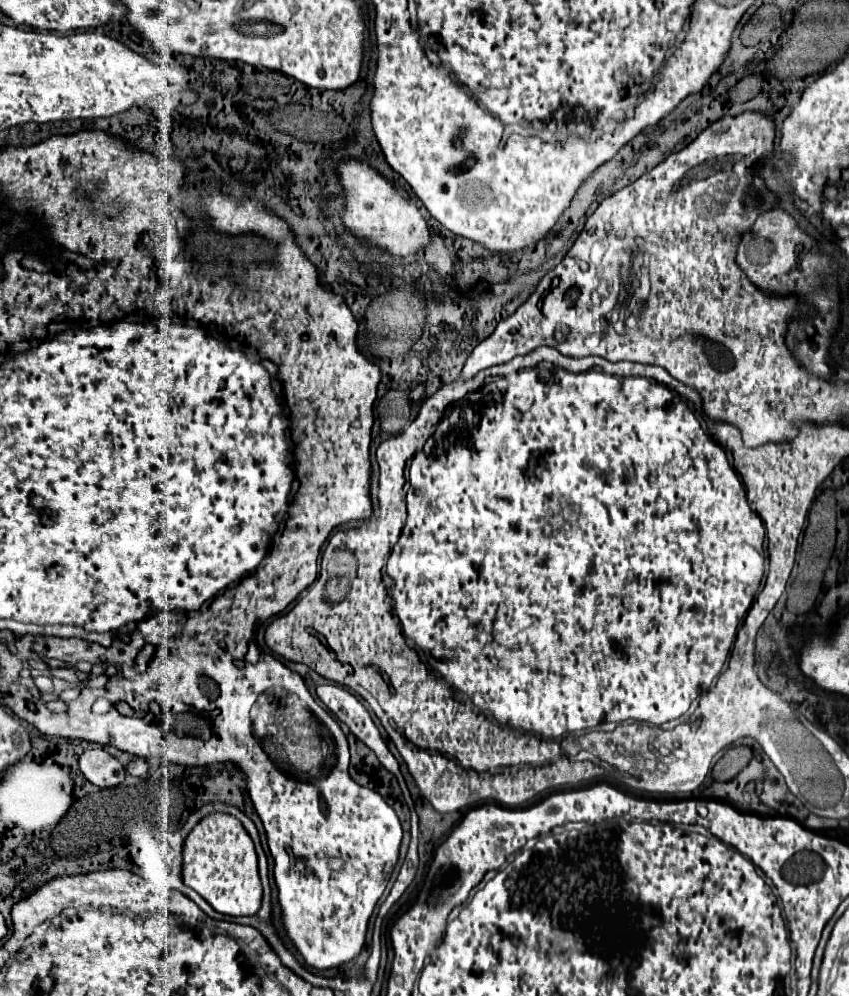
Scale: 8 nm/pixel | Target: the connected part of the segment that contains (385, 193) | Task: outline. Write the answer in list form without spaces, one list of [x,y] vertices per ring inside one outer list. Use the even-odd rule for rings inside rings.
[[[347,159],[339,171],[347,199],[347,207],[341,211],[341,217],[351,233],[401,257],[411,255],[429,243],[429,229],[417,205],[405,201],[385,177],[381,177],[369,165],[361,165],[353,159]]]

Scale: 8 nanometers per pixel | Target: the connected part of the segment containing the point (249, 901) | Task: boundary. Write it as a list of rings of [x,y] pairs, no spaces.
[[[211,813],[195,825],[183,847],[183,883],[195,889],[219,913],[231,917],[257,913],[261,905],[257,853],[251,837],[235,817]]]

